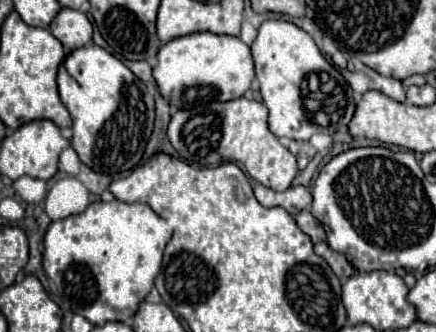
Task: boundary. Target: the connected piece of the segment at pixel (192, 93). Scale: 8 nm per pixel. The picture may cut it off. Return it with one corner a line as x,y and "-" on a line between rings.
191,33
177,37
159,49
157,59
159,63
153,67
153,77
161,89
161,95
175,109
191,109
191,105
243,97
255,79
249,45
231,35

